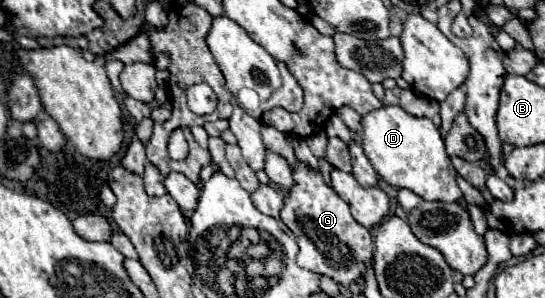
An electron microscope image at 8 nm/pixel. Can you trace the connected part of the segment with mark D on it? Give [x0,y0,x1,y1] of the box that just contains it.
[360,105,462,203]

